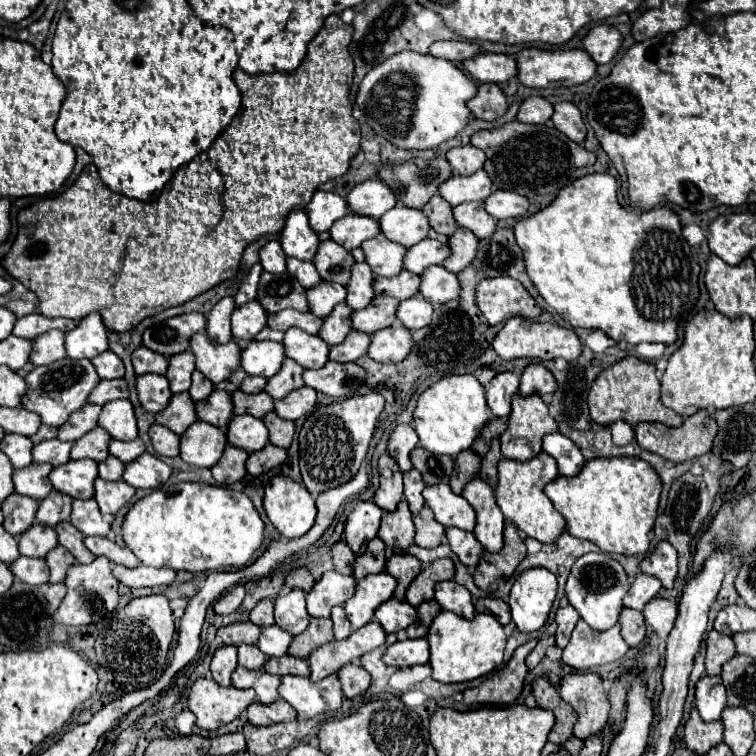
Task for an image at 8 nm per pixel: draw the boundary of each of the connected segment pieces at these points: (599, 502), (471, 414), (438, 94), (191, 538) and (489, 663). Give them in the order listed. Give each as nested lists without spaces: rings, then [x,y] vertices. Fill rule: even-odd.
[[[614,456],[614,458],[592,458],[586,460],[580,474],[566,478],[566,476],[556,476],[550,484],[544,488],[546,496],[552,500],[554,508],[564,516],[566,530],[576,536],[584,538],[592,544],[596,544],[602,552],[608,554],[646,554],[650,548],[650,530],[654,528],[654,518],[656,518],[656,508],[662,492],[662,482],[658,474],[654,472],[648,462],[632,456]]]
[[[444,376],[418,396],[414,410],[414,430],[418,432],[422,448],[432,454],[448,454],[456,458],[462,450],[470,448],[490,416],[492,414],[486,406],[484,388],[476,376]]]
[[[404,50],[364,76],[354,102],[376,134],[388,142],[408,150],[428,150],[438,148],[438,144],[466,128],[470,116],[466,102],[474,94],[476,84],[452,62]]]
[[[200,482],[164,484],[136,500],[124,516],[122,540],[146,566],[204,572],[244,568],[262,544],[264,522],[244,492]]]
[[[442,610],[428,628],[426,636],[430,644],[430,660],[432,678],[438,682],[466,682],[480,678],[502,664],[506,634],[502,624],[492,614],[478,614],[472,620],[464,620],[454,612]]]

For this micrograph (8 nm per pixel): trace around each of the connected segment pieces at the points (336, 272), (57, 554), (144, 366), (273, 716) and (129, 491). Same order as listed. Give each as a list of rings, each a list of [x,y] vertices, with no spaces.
[[[326,240],[326,242],[320,242],[320,248],[312,258],[312,264],[316,266],[322,280],[338,282],[344,286],[350,278],[350,268],[354,264],[354,258],[348,250],[344,250],[334,240]]]
[[[56,546],[52,548],[52,552],[48,552],[46,556],[46,564],[50,568],[50,582],[64,582],[66,578],[66,570],[74,564],[74,556],[64,548],[64,546]]]
[[[140,346],[140,348],[136,348],[136,352],[132,352],[132,366],[134,366],[136,374],[148,374],[148,372],[164,374],[168,368],[168,360],[160,354]]]
[[[282,698],[270,702],[270,704],[252,702],[246,708],[246,712],[248,712],[248,722],[254,726],[270,726],[270,724],[278,724],[278,722],[296,720],[294,708]]]
[[[96,478],[94,482],[94,492],[96,492],[96,502],[102,514],[116,514],[122,506],[128,504],[128,500],[134,496],[136,488],[126,484],[124,480],[118,482],[106,482]]]

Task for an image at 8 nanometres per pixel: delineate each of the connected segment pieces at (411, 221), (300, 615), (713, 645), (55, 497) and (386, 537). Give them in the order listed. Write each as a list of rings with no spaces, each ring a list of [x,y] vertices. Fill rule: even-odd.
[[[396,204],[396,208],[388,210],[380,220],[380,232],[396,242],[402,244],[404,248],[414,246],[416,242],[424,240],[428,236],[428,218],[416,210],[416,208],[408,208],[404,204]]]
[[[290,590],[274,600],[274,622],[290,634],[300,634],[310,622],[306,612],[306,594],[302,590]]]
[[[710,630],[708,632],[708,638],[706,638],[706,672],[712,676],[712,674],[720,674],[722,670],[722,664],[728,662],[732,656],[736,654],[736,648],[734,648],[734,640],[730,636],[724,636],[716,630]]]
[[[54,490],[44,500],[38,502],[36,522],[44,526],[56,526],[58,522],[70,518],[70,510],[72,510],[72,498]]]
[[[400,500],[400,506],[396,508],[396,512],[388,512],[382,516],[378,538],[390,550],[404,550],[414,544],[412,512],[410,512],[406,500]]]

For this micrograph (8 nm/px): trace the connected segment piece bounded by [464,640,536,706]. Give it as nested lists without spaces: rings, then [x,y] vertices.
[[[528,640],[526,644],[518,646],[512,658],[506,662],[506,674],[504,670],[496,670],[480,686],[464,690],[464,704],[492,704],[492,706],[512,704],[522,692],[522,684],[528,672],[524,658],[534,646],[536,640]]]

